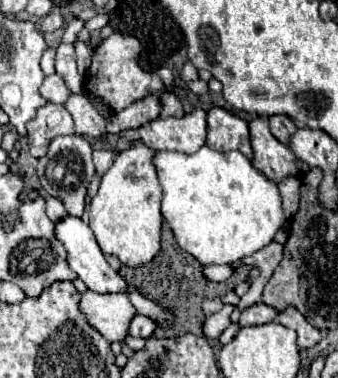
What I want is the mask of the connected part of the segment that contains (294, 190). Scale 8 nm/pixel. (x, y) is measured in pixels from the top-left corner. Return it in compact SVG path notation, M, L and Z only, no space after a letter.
M288 176L286 180L280 182L280 198L282 198L282 208L284 214L290 218L298 210L298 196L300 196L300 178Z

